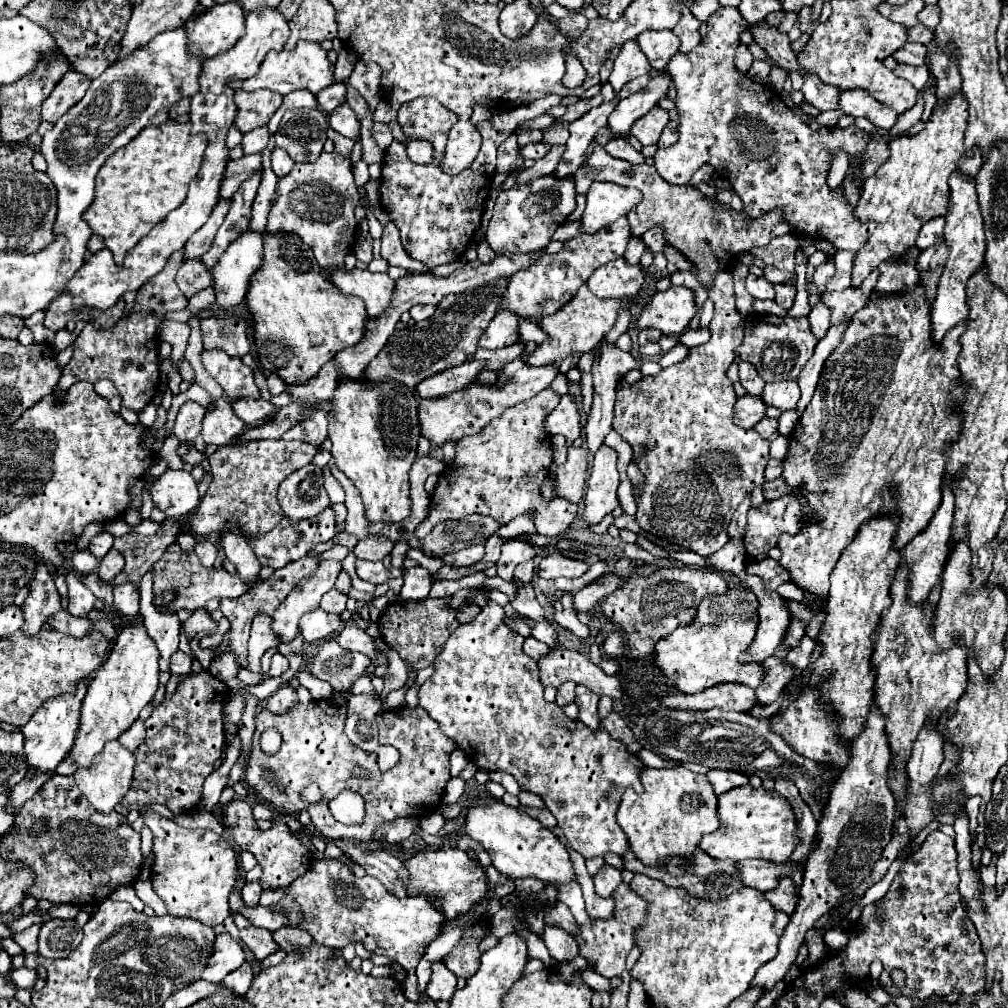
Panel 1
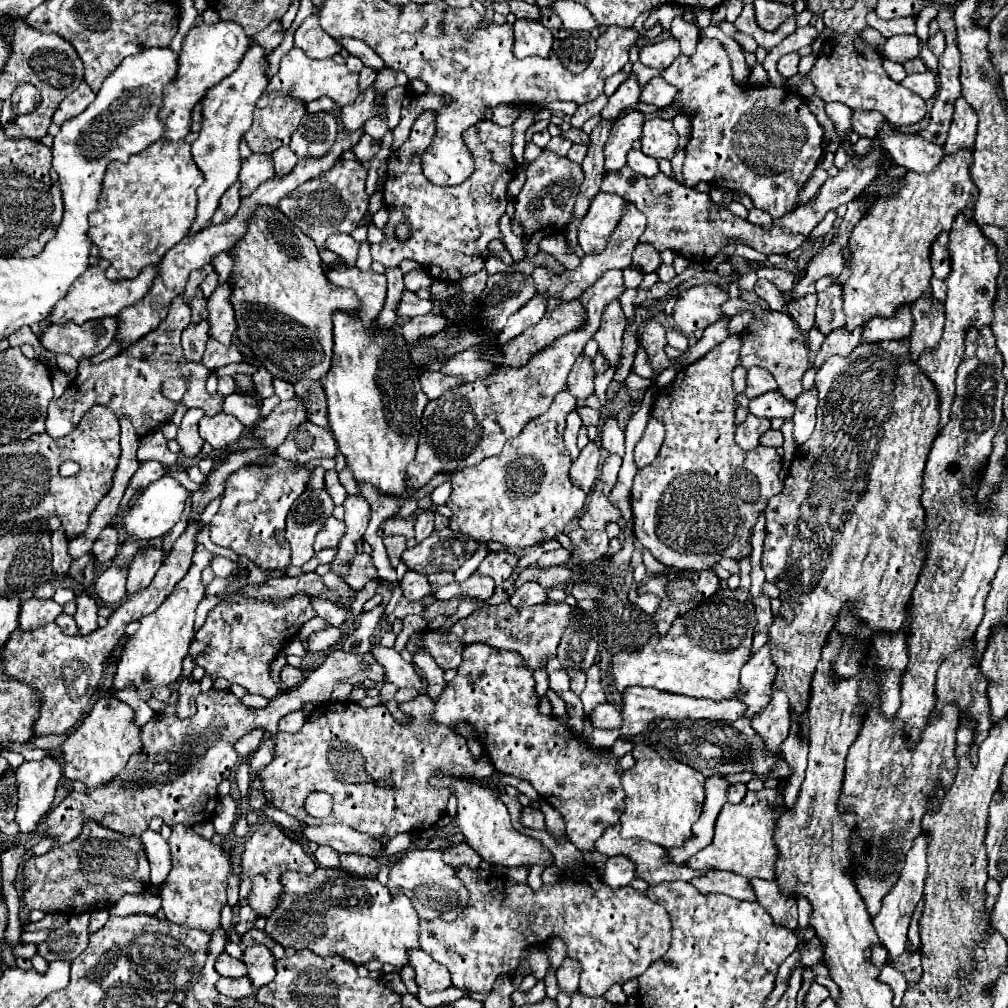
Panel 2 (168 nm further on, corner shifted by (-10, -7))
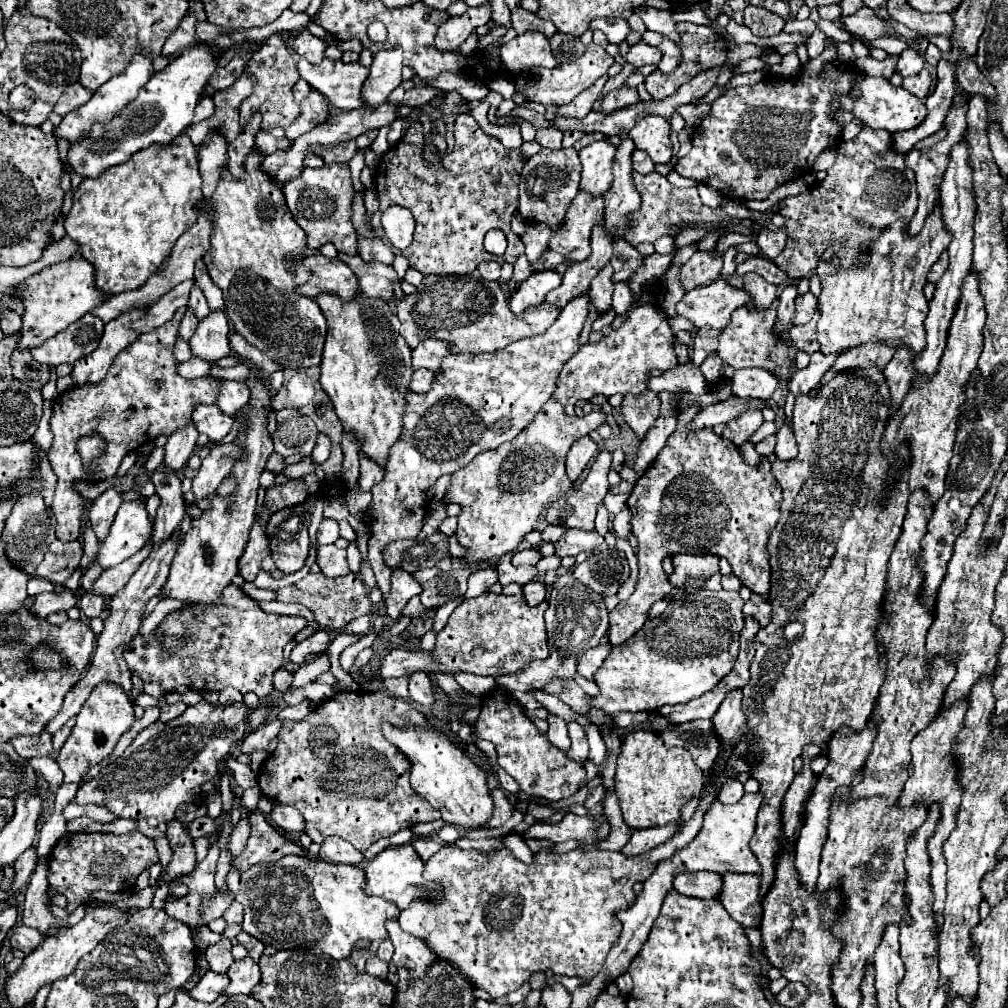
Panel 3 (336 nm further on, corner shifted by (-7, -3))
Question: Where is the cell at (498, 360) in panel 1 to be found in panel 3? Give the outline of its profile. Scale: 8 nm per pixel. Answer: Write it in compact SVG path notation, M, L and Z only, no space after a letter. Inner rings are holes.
M425 338L413 352L413 370L417 368L429 368L429 370L437 370L437 366L441 364L441 356L447 356L449 350L445 348L445 344L437 342L437 340L431 340L431 338Z

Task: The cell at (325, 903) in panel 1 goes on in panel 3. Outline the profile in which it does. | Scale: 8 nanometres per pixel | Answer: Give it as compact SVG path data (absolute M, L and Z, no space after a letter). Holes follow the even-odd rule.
M285 856L271 864L251 866L241 874L235 898L245 906L243 930L277 950L317 946L341 960L351 954L357 940L387 938L385 920L401 912L397 904L365 894L363 876L361 866L329 864L315 856Z

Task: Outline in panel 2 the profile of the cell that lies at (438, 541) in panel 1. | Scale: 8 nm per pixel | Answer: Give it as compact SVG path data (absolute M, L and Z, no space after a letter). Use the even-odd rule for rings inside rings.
M442 528L434 530L412 550L406 550L402 554L402 560L410 570L420 572L424 576L442 570L456 572L464 564L464 560L468 560L478 550L478 546L478 540L458 532L450 532L450 528Z

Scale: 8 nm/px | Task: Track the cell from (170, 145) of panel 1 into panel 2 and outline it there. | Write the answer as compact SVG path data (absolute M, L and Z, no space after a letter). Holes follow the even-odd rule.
M194 134L180 142L160 138L128 162L108 166L100 206L90 214L88 236L100 248L100 258L110 262L106 270L110 280L136 278L142 268L158 264L164 252L186 236L196 212L196 188L204 182L190 154L192 140Z

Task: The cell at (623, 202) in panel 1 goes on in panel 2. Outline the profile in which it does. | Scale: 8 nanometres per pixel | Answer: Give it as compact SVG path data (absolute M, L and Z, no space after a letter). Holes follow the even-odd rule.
M600 192L594 196L584 222L578 226L578 242L584 252L604 248L628 204L626 198L616 194Z

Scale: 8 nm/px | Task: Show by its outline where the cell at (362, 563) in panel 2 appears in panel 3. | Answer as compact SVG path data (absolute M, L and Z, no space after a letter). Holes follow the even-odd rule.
M317 546L315 562L319 564L319 568L325 576L337 578L337 576L349 574L345 550L339 550L337 546Z

